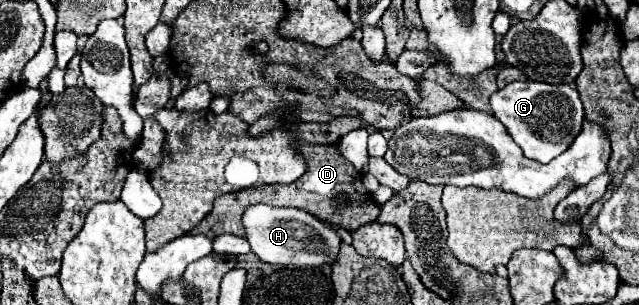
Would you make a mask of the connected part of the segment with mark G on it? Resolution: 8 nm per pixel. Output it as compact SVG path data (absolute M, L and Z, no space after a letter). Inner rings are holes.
M513 81L491 95L493 115L507 127L513 141L521 147L525 157L539 163L549 163L561 155L573 137L581 131L583 103L579 91L569 83L551 85L545 81Z

